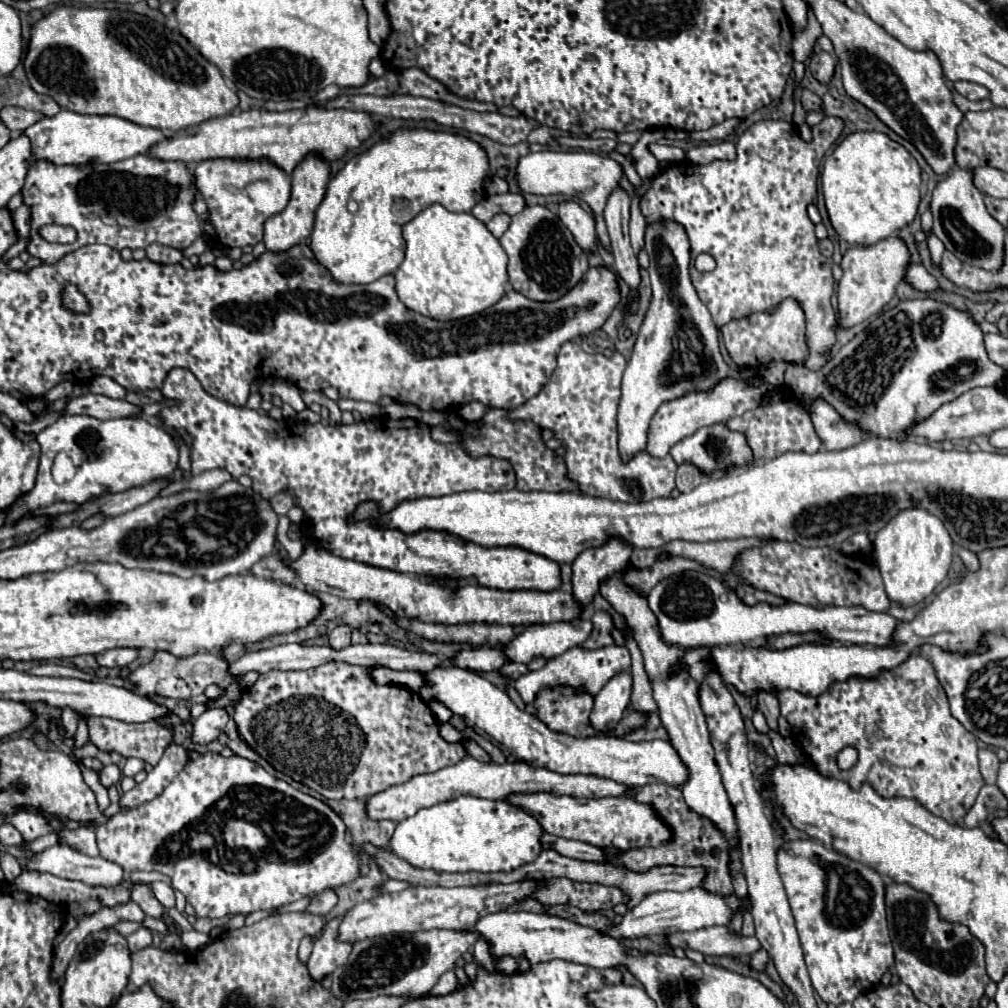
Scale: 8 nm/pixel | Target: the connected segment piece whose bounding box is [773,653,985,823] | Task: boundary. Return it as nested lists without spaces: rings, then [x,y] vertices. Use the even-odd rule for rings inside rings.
[[[911,653],[907,661],[895,669],[881,671],[877,677],[851,677],[847,681],[835,681],[819,697],[801,695],[799,691],[791,689],[775,691],[773,695],[779,699],[781,715],[791,725],[793,741],[801,745],[821,775],[847,779],[851,787],[871,783],[871,787],[875,787],[875,791],[885,799],[915,799],[919,805],[927,807],[927,811],[943,817],[949,823],[959,823],[965,817],[985,783],[979,773],[977,739],[951,715],[947,695],[935,675],[935,669],[921,653]],[[845,747],[853,747],[859,753],[857,763],[847,769],[847,773],[837,767],[837,753]]]

